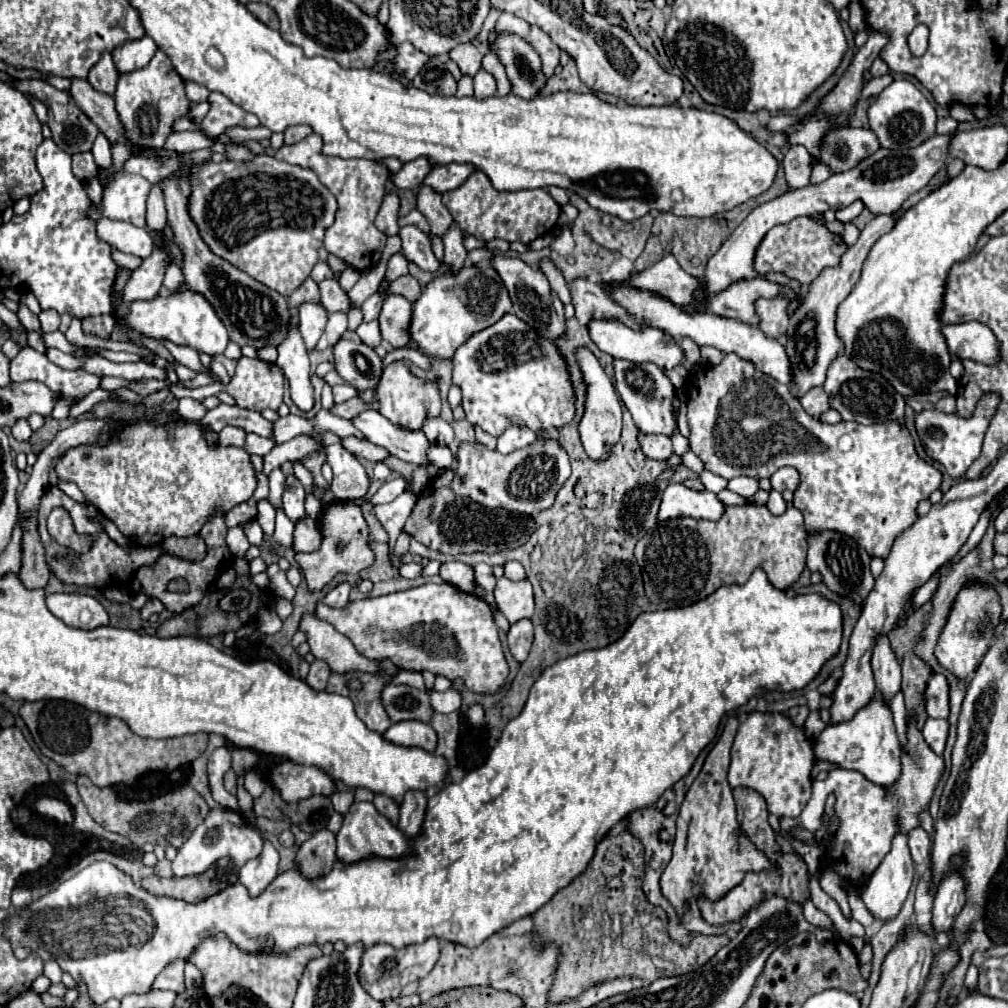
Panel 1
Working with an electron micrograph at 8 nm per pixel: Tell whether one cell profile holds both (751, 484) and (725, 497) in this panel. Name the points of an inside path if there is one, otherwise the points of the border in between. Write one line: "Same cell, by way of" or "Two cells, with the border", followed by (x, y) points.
Two cells, with the border (727, 488), (729, 489), (729, 491), (732, 491), (733, 493), (738, 493), (739, 495), (742, 495), (743, 497), (746, 497), (749, 500)

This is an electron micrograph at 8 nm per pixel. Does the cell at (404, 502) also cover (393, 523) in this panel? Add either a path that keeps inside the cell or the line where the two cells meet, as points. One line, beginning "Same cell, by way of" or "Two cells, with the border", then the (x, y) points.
Same cell, by way of (404, 514)

